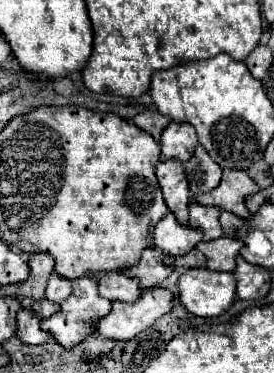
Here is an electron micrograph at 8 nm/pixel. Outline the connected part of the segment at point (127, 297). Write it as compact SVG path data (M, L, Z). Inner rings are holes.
M107 273L99 279L99 293L111 301L137 301L143 293L139 281L127 277L125 273Z

